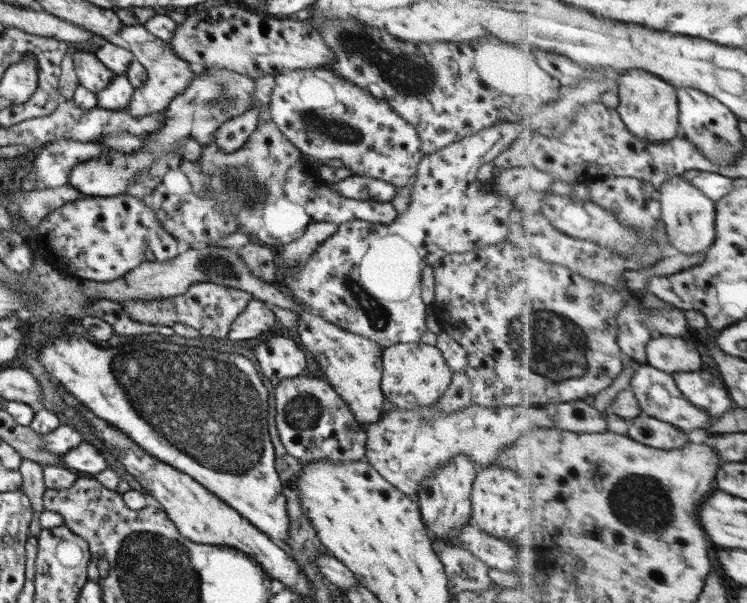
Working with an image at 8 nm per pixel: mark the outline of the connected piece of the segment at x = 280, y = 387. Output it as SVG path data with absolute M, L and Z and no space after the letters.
M303 373L274 383L274 425L287 452L299 462L313 462L320 458L351 462L365 455L364 426L359 425L347 405L322 377L306 377Z

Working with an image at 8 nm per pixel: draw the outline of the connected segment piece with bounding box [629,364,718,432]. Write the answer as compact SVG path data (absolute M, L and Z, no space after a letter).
M649 364L641 365L635 370L629 388L633 389L633 392L637 395L643 413L649 417L675 425L675 427L680 427L685 432L693 429L706 431L707 427L718 419L711 417L705 410L697 409L690 400L687 400L687 397L680 392L672 373L665 372Z

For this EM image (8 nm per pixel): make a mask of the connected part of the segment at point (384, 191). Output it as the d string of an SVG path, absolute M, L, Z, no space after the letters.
M349 175L337 183L325 183L341 196L353 200L371 200L379 202L390 202L395 196L395 189L392 184L368 177Z

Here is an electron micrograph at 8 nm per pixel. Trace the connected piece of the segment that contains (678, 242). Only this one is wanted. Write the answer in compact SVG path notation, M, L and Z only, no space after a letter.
M683 175L674 176L660 190L662 220L666 224L669 243L683 254L706 252L716 241L716 201L691 184Z

